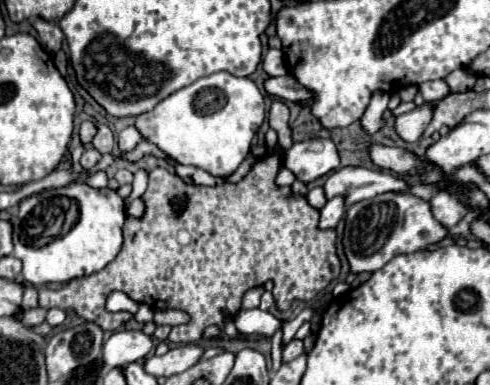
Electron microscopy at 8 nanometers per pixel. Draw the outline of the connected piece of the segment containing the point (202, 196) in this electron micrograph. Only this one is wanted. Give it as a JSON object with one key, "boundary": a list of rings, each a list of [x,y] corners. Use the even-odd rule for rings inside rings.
{"boundary":[[[269,152],[255,160],[251,170],[239,180],[223,186],[197,186],[187,184],[181,176],[167,172],[165,168],[155,168],[149,172],[149,186],[141,196],[145,202],[145,214],[141,218],[125,216],[125,242],[121,252],[113,262],[109,262],[101,272],[93,276],[81,276],[71,280],[61,290],[39,288],[39,306],[75,310],[81,318],[99,324],[103,330],[117,330],[129,320],[127,312],[107,312],[105,300],[113,290],[125,292],[131,300],[143,302],[153,310],[185,310],[191,322],[185,326],[175,326],[169,334],[171,342],[193,344],[201,340],[205,326],[217,324],[223,328],[223,312],[235,316],[241,310],[241,298],[251,286],[263,286],[267,280],[275,282],[273,296],[277,308],[285,312],[293,300],[313,302],[341,272],[341,260],[337,256],[335,240],[337,232],[333,228],[317,228],[319,210],[309,206],[309,202],[293,194],[291,186],[279,188],[275,178],[283,166],[283,156]],[[187,232],[191,238],[187,244],[177,242],[177,234]]]}

